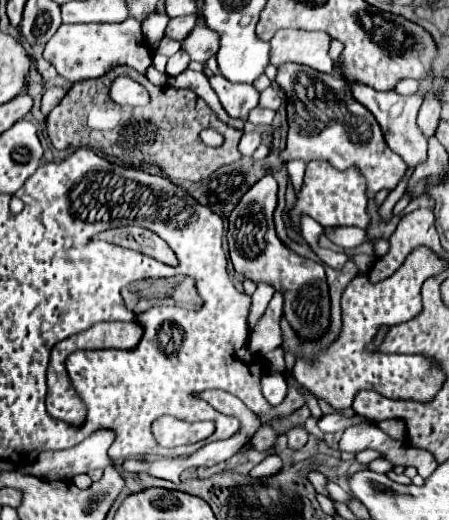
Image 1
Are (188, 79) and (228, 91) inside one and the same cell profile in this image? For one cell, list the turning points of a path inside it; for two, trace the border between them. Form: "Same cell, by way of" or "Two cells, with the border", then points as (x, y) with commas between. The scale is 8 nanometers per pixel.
Two cells, with the border (208, 77), (209, 83), (213, 90), (216, 91), (224, 110), (233, 119), (238, 119), (244, 123)

